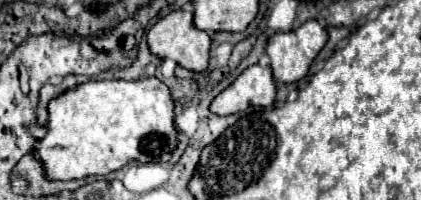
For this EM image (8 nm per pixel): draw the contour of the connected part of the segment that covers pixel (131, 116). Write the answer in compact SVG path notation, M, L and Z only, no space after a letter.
M156 79L138 81L86 81L48 103L46 137L38 139L34 151L46 179L70 181L88 175L108 175L126 161L164 163L176 149L174 101L168 87Z

